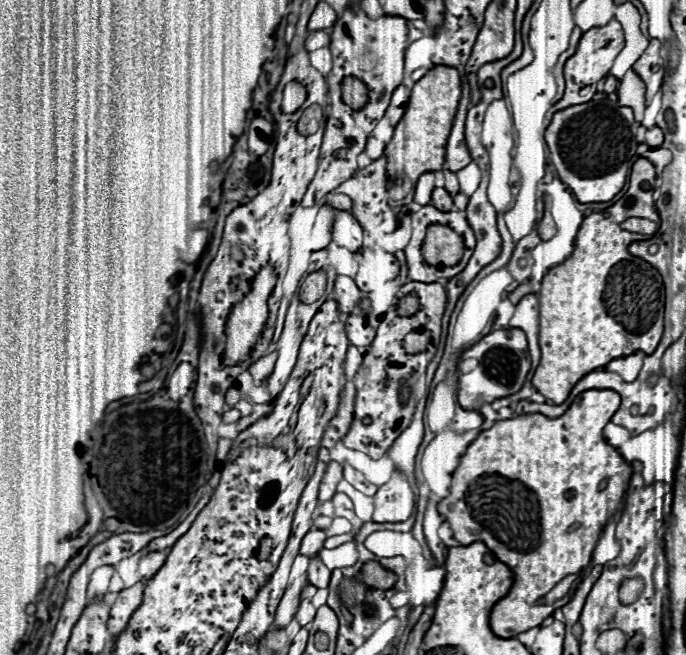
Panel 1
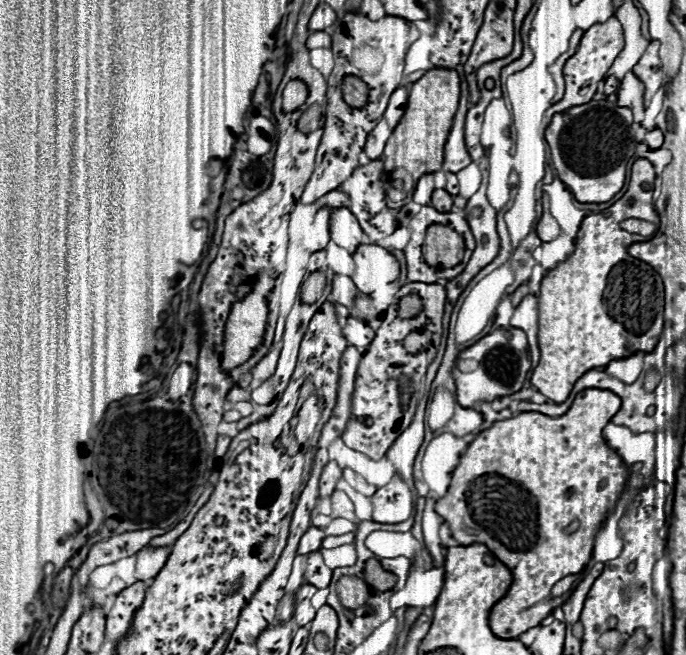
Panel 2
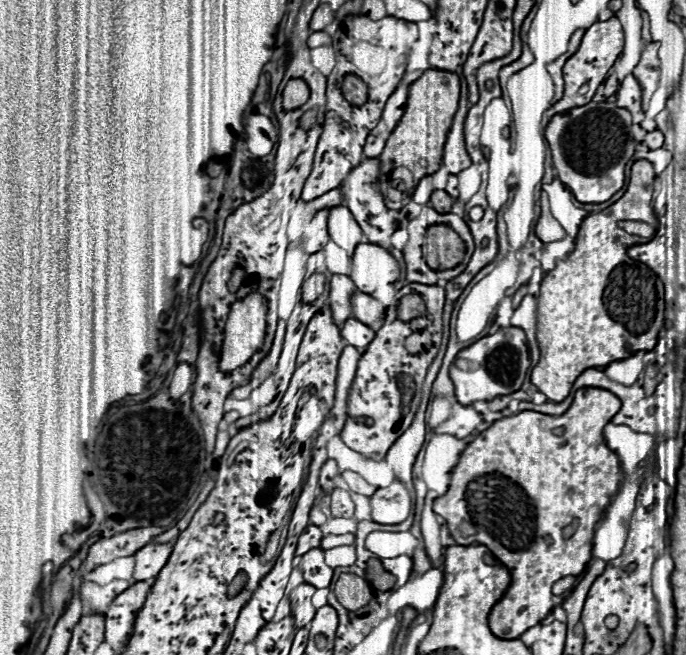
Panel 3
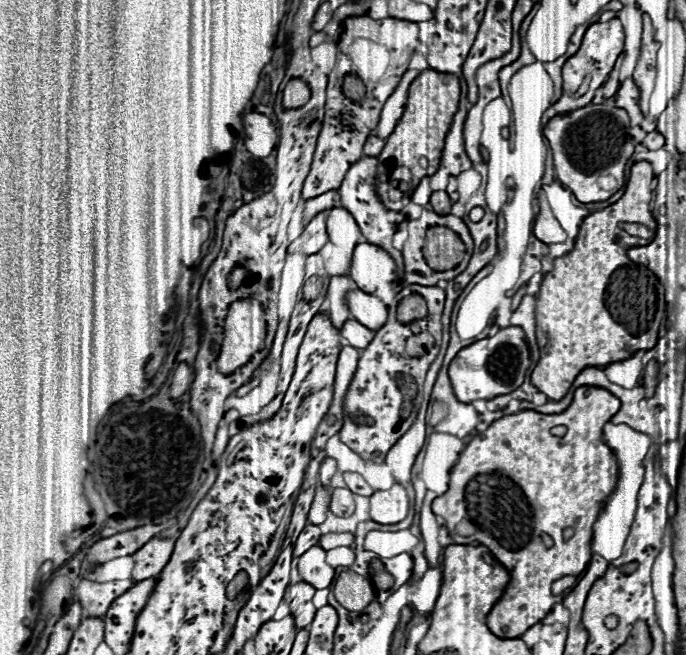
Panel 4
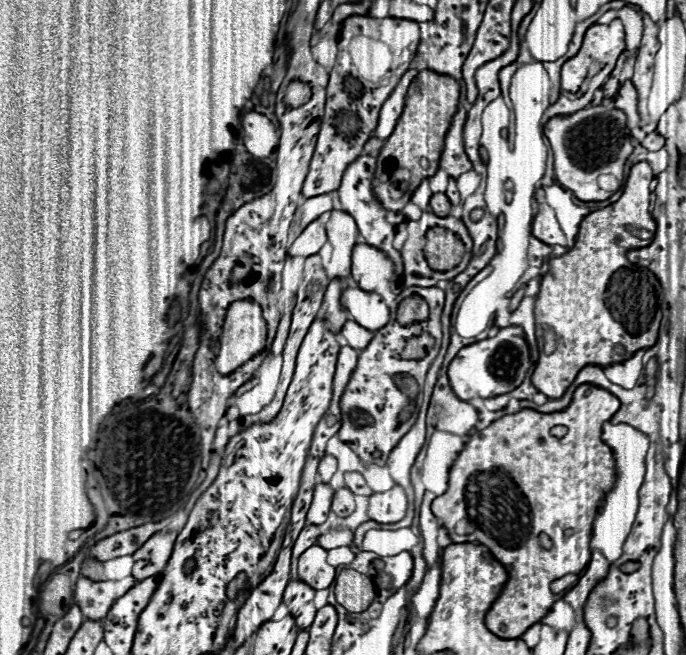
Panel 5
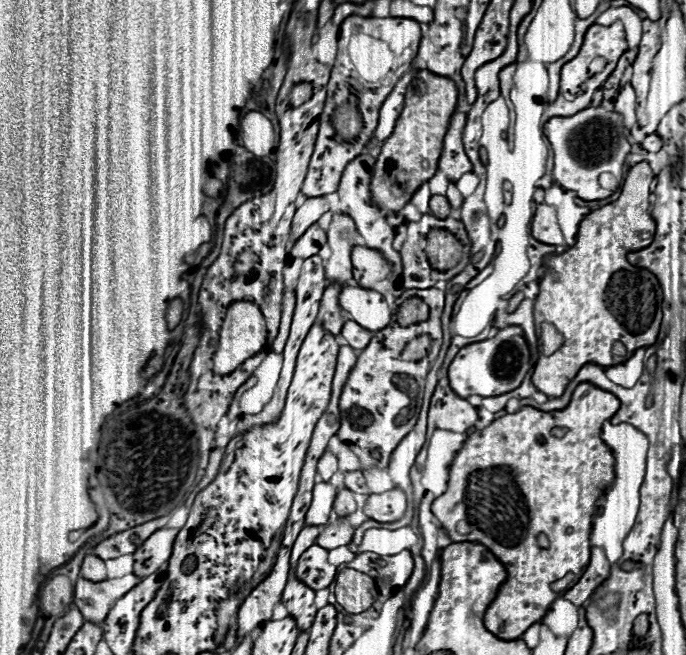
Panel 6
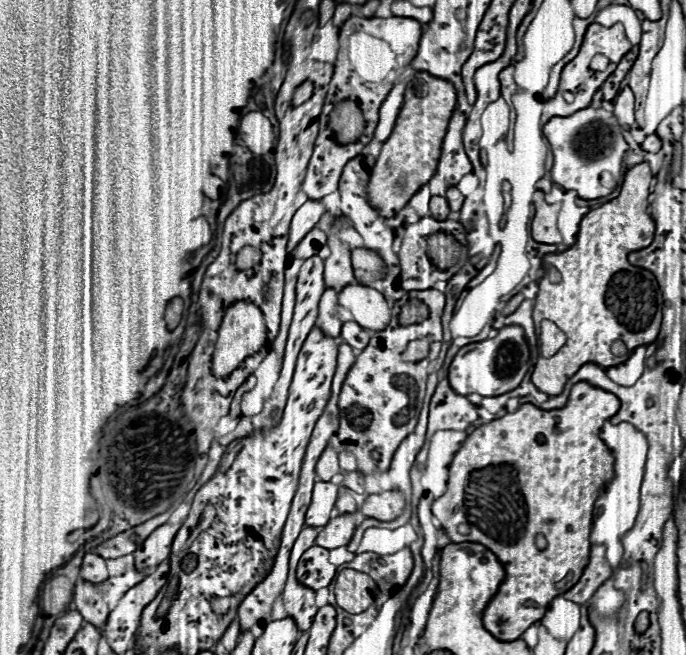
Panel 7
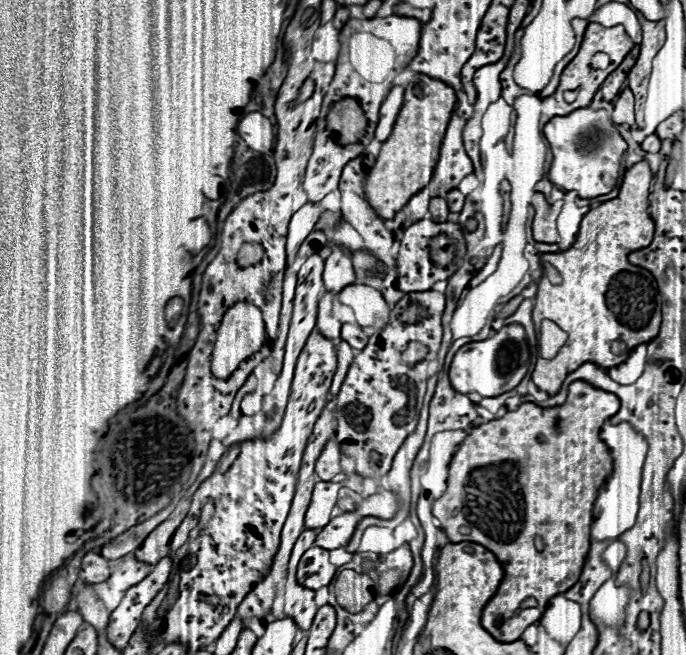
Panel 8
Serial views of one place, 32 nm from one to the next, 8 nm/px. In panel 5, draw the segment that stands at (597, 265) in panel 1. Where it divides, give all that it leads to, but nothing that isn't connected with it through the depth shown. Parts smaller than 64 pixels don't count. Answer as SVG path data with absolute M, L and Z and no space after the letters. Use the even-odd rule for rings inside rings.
M648 162L634 164L626 178L620 200L602 210L590 212L580 224L580 232L576 236L574 248L558 258L550 258L550 272L540 282L534 316L536 316L538 334L542 334L544 324L552 326L552 330L560 336L560 342L552 354L548 354L548 356L540 354L534 374L532 374L532 384L548 398L560 398L566 392L566 388L572 384L572 380L576 378L580 368L584 368L588 364L594 364L594 366L618 364L618 362L628 360L636 350L650 348L656 344L662 314L658 314L658 304L656 304L658 298L654 298L652 288L650 288L652 296L648 294L650 304L646 308L646 314L638 318L636 336L630 334L620 322L614 320L614 316L610 314L610 310L606 308L606 302L604 302L604 292L608 288L610 276L620 268L636 270L628 262L626 254L632 248L642 248L642 246L650 244L650 240L646 242L646 240L640 240L634 234L630 234L626 226L644 228L650 232L656 230L656 222L652 220L652 216L648 212L652 178L654 178L654 174L652 174L652 168ZM618 344L626 350L624 354L614 352L614 348Z

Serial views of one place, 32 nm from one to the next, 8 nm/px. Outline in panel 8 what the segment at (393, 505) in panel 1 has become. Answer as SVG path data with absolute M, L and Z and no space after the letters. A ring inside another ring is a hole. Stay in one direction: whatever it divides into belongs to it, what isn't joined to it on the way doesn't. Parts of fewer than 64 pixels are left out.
M380 488L374 496L366 498L360 506L360 510L364 512L364 516L378 516L378 518L392 518L400 508L398 498L392 492L386 492L384 488Z

